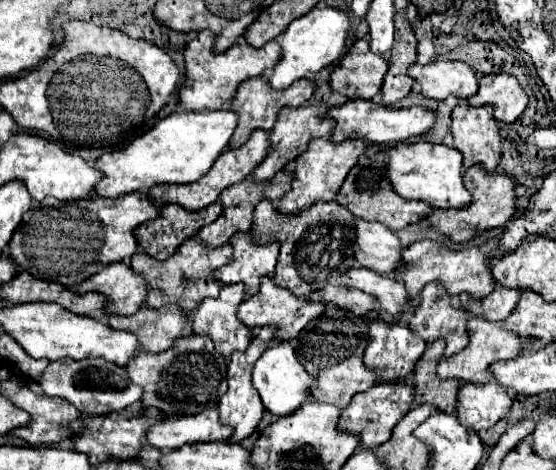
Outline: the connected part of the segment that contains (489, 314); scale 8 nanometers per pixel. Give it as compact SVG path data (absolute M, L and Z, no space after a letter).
M496 286L494 292L482 300L472 300L468 294L460 294L460 308L474 316L484 316L484 320L500 322L504 320L518 304L518 290L510 290L506 286Z

